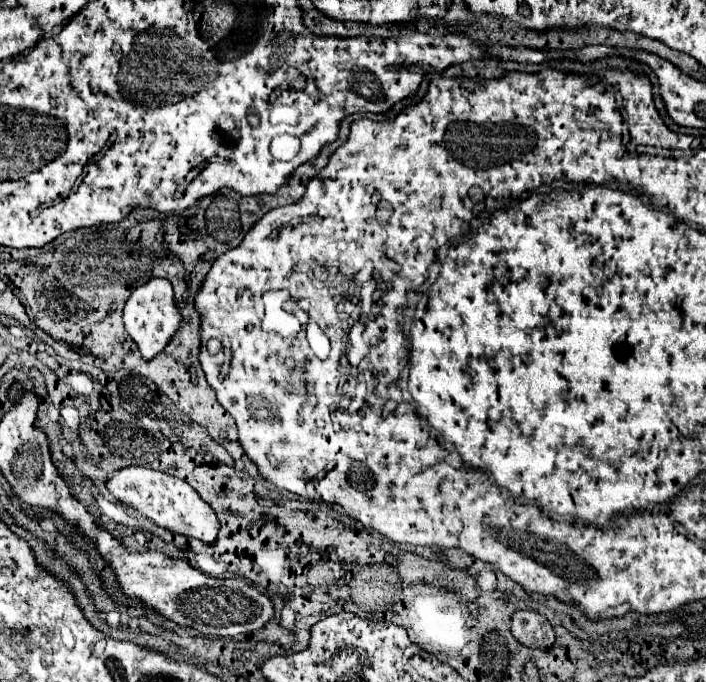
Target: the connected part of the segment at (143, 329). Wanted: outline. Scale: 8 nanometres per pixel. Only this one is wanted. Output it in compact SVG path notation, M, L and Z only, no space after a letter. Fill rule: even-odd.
M153 277L147 283L135 287L135 291L125 301L123 323L125 323L125 331L137 343L137 347L145 359L153 359L159 351L163 351L163 347L169 343L169 339L173 337L173 333L179 329L179 323L181 323L181 315L175 307L173 287L171 287L169 279Z

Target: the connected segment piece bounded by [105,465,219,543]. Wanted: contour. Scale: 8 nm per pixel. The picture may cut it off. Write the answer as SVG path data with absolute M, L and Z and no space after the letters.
M129 465L121 467L105 481L105 487L113 497L117 497L123 505L139 511L143 517L151 519L155 525L169 529L179 535L195 537L203 543L213 543L219 531L219 521L215 517L215 511L197 495L197 491L185 483L183 479L165 475L161 471L141 467L141 465Z

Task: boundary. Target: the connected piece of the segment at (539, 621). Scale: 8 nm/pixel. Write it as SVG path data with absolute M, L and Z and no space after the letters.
M517 611L511 619L511 633L525 647L549 649L555 641L551 623L537 611Z

